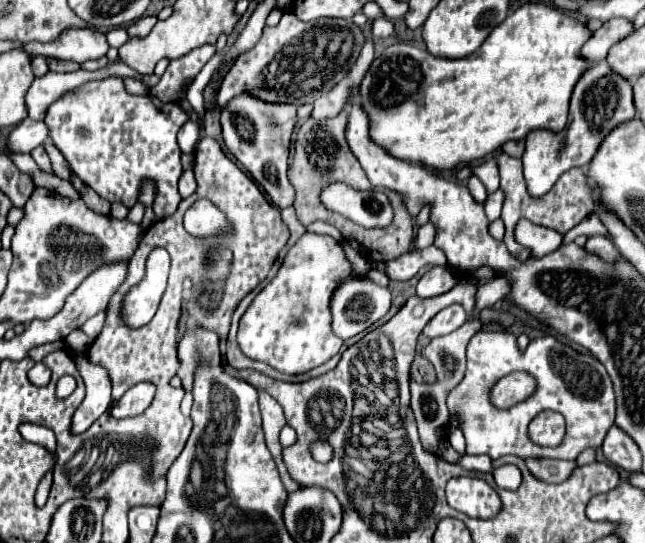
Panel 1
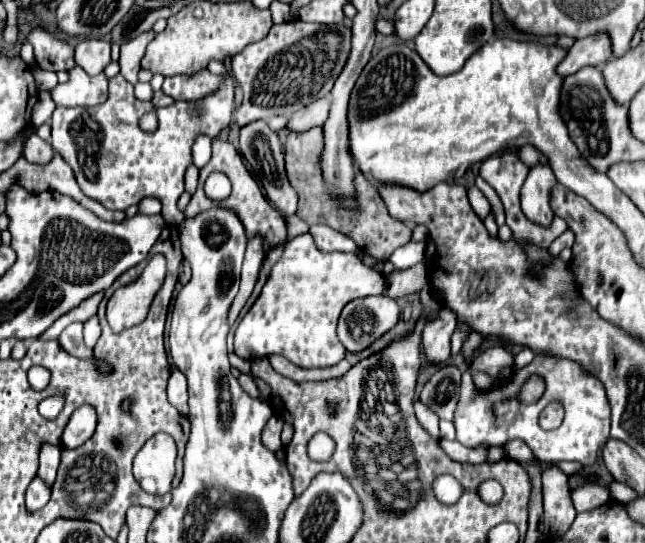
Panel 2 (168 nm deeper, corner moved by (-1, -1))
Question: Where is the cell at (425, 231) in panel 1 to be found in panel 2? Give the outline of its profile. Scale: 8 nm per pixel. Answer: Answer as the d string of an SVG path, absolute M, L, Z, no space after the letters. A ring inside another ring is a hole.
M410 241L406 245L402 245L398 251L394 251L394 255L390 257L390 261L398 267L398 269L406 269L406 267L414 267L418 263L424 263L424 241Z

